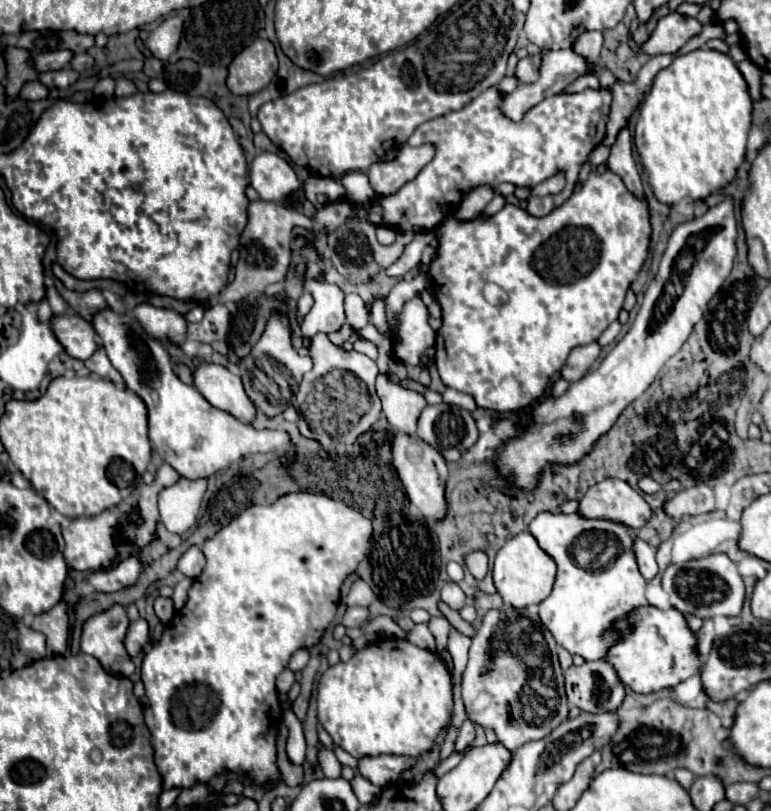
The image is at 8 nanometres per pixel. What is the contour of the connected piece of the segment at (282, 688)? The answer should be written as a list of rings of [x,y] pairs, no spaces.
[[[285,668],[285,670],[283,670],[279,676],[277,676],[277,690],[279,690],[281,694],[285,694],[285,692],[291,688],[293,680],[295,680],[293,672],[291,672],[289,668]]]

